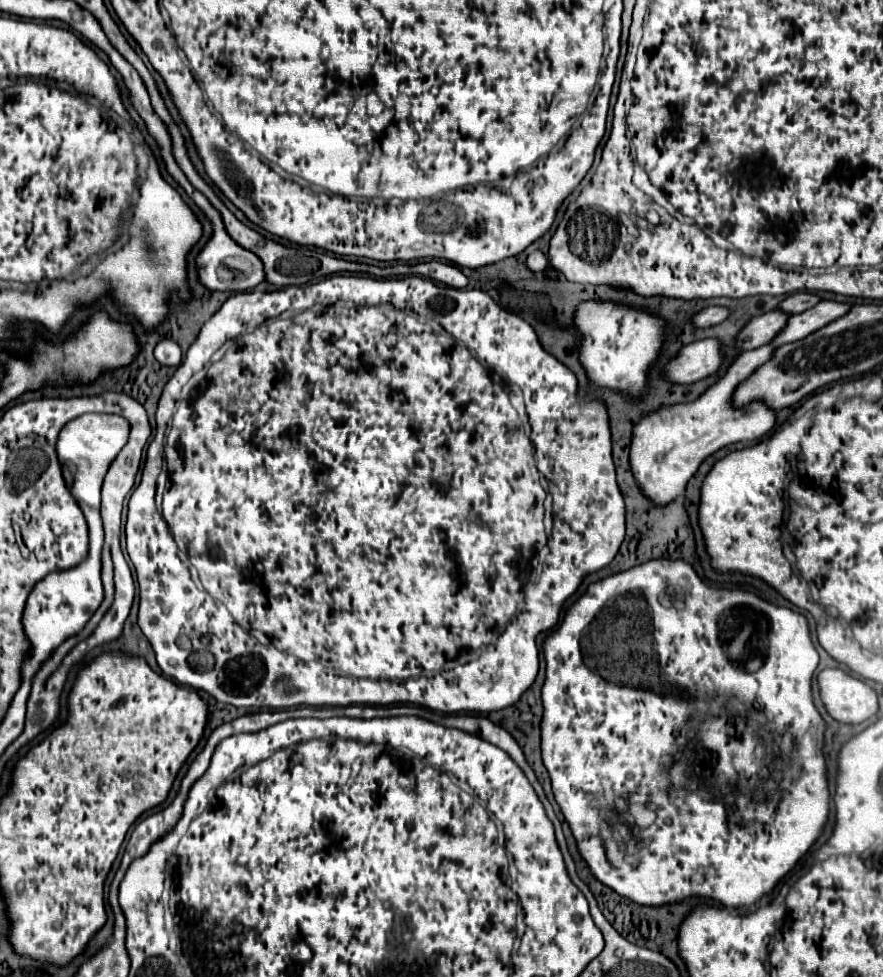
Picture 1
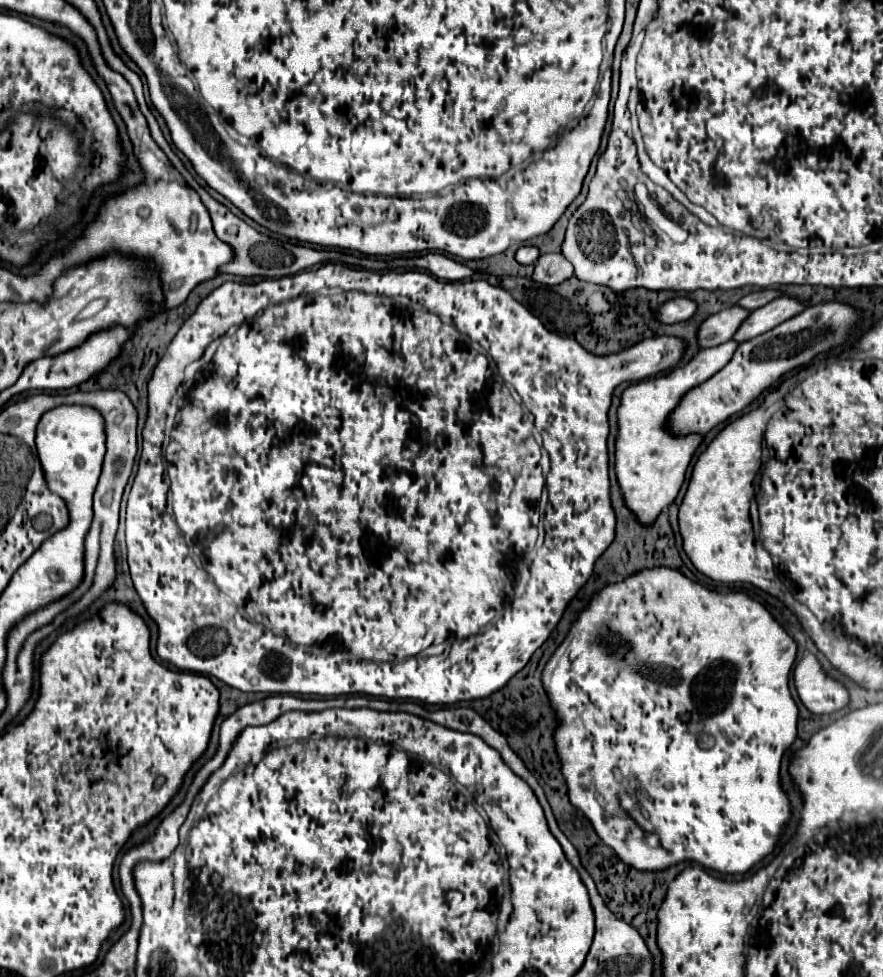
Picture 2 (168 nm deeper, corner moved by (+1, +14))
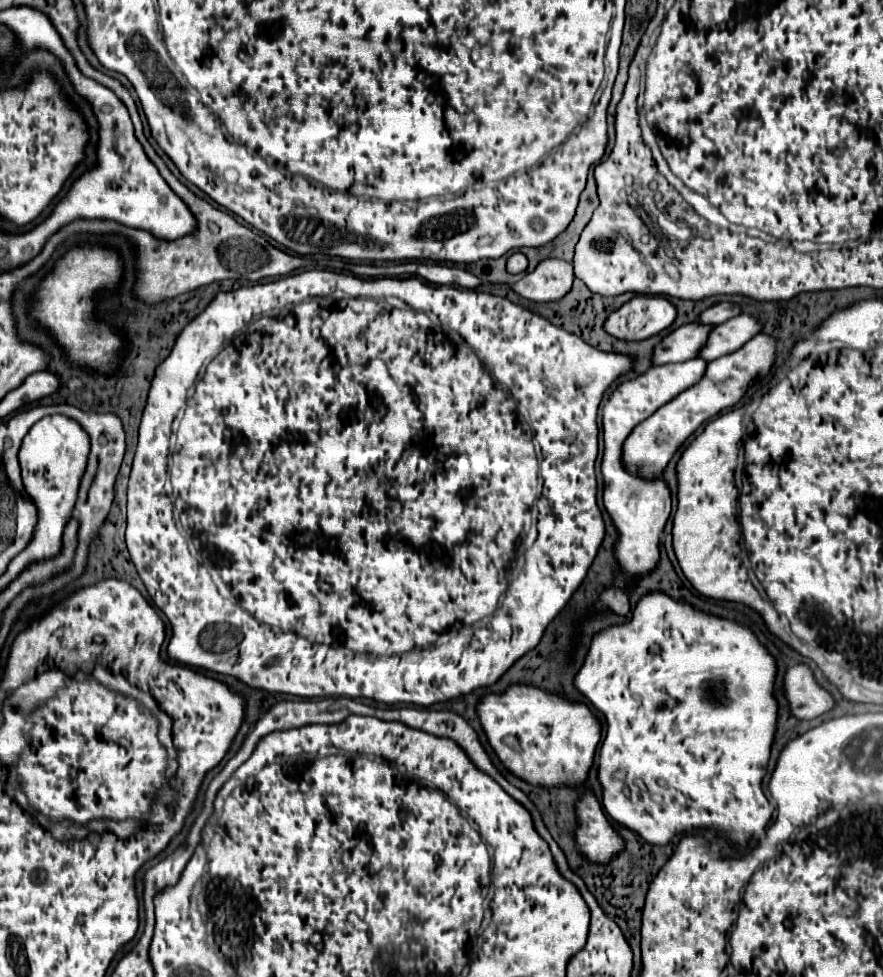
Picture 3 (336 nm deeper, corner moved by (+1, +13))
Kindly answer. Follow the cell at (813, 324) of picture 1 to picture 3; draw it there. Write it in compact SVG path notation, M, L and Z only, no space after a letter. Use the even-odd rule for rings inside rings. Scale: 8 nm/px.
M740 314L736 318L730 318L728 322L714 326L700 356L706 360L716 360L728 352L742 348L758 332L762 332L762 322L758 318L750 314Z

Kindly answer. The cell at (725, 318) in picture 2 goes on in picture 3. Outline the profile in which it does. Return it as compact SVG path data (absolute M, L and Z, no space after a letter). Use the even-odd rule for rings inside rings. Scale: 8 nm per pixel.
M692 322L670 332L656 348L654 348L654 364L670 364L692 360L706 346L706 340L712 332L714 324Z

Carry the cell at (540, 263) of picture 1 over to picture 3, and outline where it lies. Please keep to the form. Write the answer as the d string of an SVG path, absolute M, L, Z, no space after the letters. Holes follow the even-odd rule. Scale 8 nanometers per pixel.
M514 252L510 258L508 258L508 264L506 264L506 270L510 274L518 274L518 272L524 272L528 268L528 258L522 254L522 252Z

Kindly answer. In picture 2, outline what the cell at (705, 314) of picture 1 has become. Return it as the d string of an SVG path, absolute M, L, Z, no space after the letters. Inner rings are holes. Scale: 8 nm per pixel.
M676 297L676 299L670 299L664 305L660 305L660 309L656 311L656 319L664 325L680 323L680 321L690 319L694 315L694 311L696 311L694 301L684 299L684 297Z

